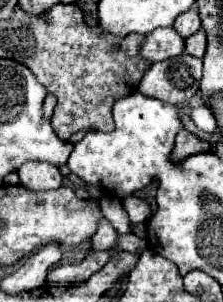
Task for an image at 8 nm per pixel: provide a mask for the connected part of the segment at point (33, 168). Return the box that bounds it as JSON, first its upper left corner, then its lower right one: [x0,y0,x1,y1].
[17,161,63,191]

